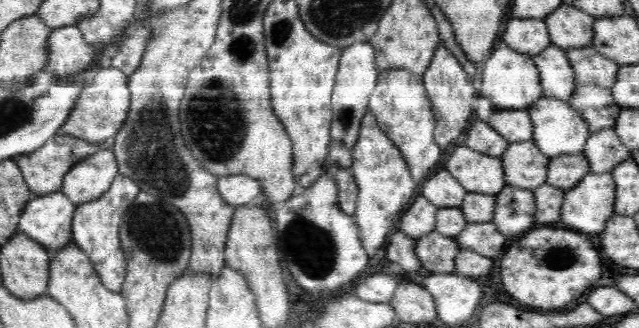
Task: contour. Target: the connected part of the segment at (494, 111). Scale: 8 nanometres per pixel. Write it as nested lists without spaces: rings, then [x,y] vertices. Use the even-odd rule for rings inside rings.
[[[477,96],[477,119],[488,123],[510,142],[529,141],[534,136],[534,125],[527,109],[505,109],[495,105],[488,97]]]

